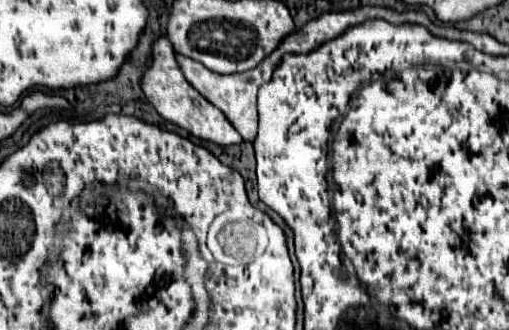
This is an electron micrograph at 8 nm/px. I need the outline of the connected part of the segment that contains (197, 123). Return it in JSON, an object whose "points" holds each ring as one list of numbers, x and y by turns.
{"points":[[160,36,152,42,152,64,146,68,146,72,140,80,142,80,140,88,146,96,146,100,168,122,178,124,180,128,188,130,196,138,212,140,220,146,230,146,230,144,242,142,242,136,236,132,236,128,230,124,230,120,186,82,186,78,178,70,178,64,174,62,174,48,170,48,170,42,166,36]]}

